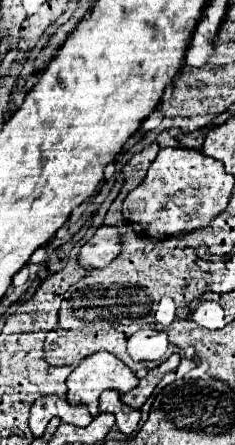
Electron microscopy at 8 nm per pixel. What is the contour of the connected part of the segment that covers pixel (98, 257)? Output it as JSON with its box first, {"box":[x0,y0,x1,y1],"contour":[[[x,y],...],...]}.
{"box":[79,225,121,267],"contour":[[[101,225],[93,239],[87,241],[83,247],[81,247],[81,253],[79,253],[79,261],[81,265],[85,267],[107,267],[115,257],[119,257],[121,253],[121,233],[117,227],[109,227],[109,225]]]}

